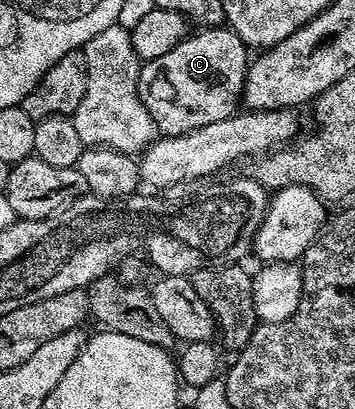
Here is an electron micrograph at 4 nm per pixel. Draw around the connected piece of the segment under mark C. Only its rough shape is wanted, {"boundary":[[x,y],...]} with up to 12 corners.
{"boundary":[[199,29],[139,69],[160,136],[236,114],[249,48]]}

